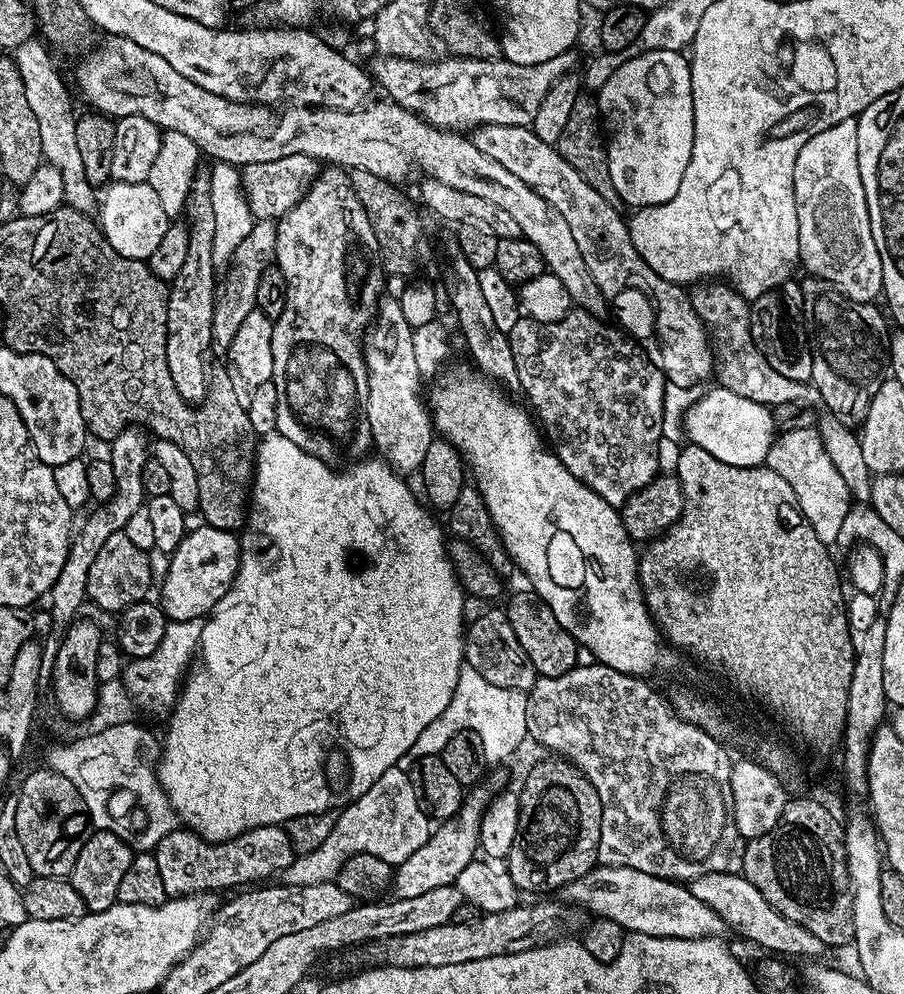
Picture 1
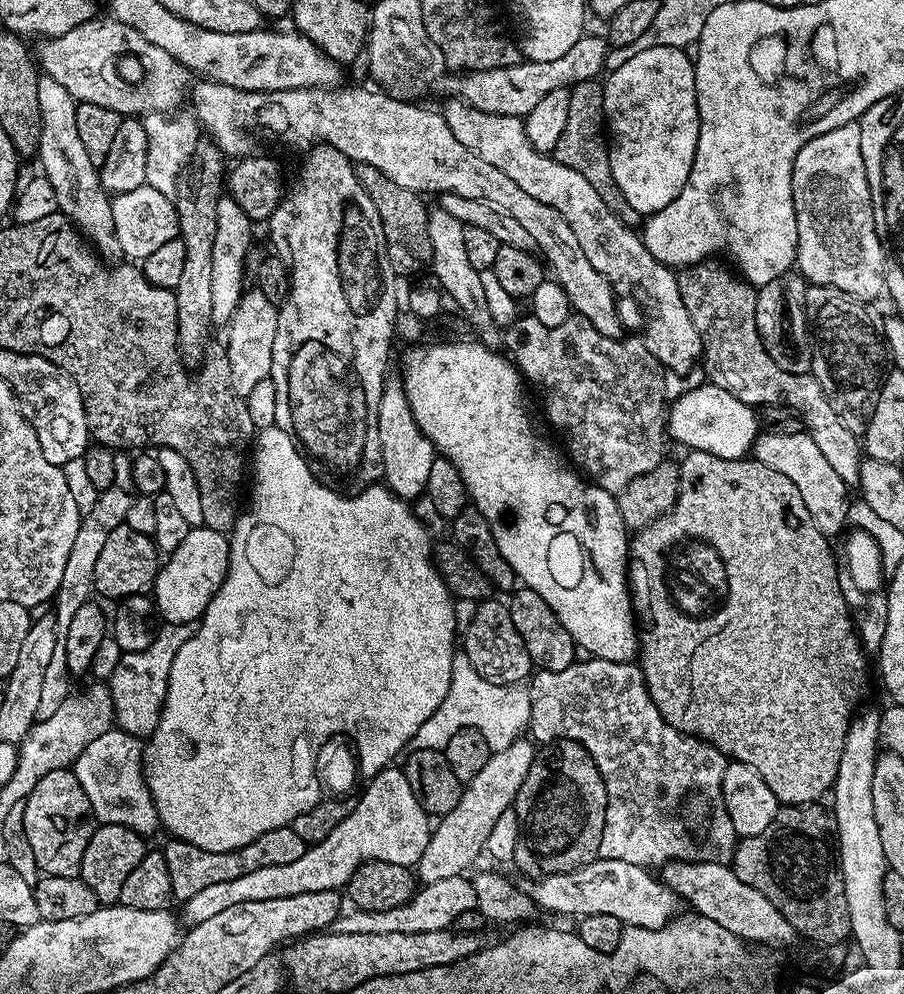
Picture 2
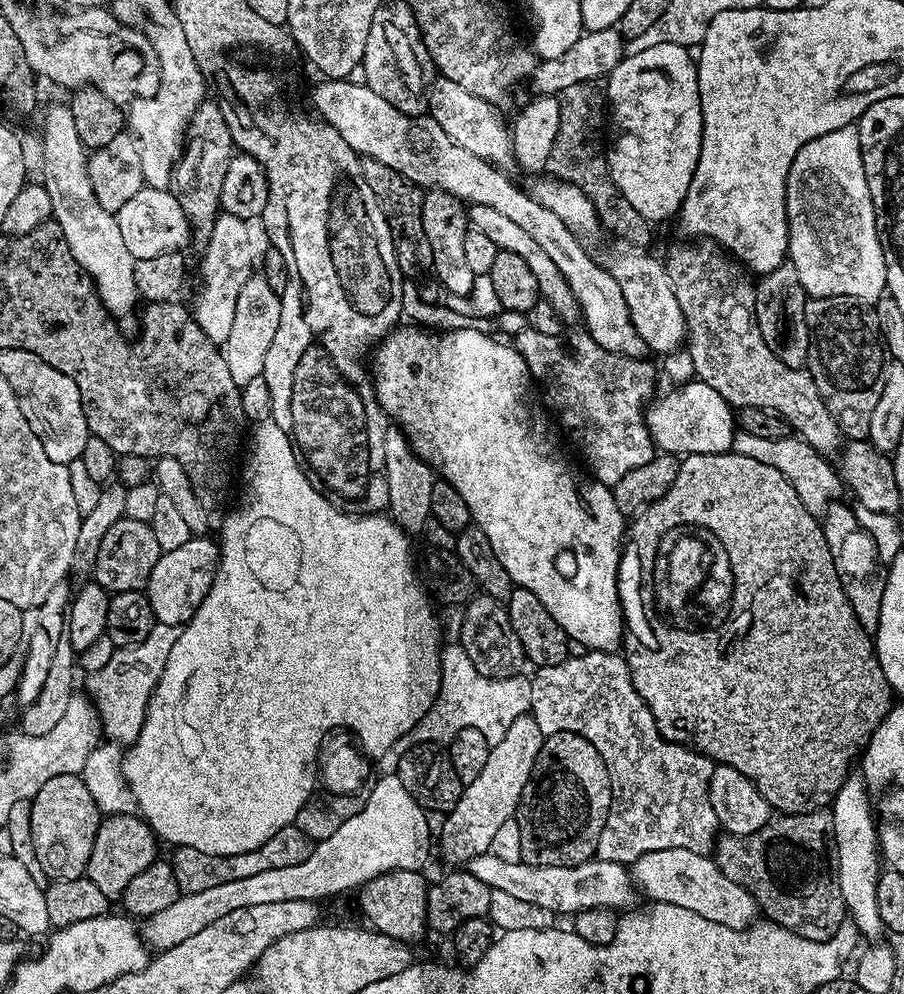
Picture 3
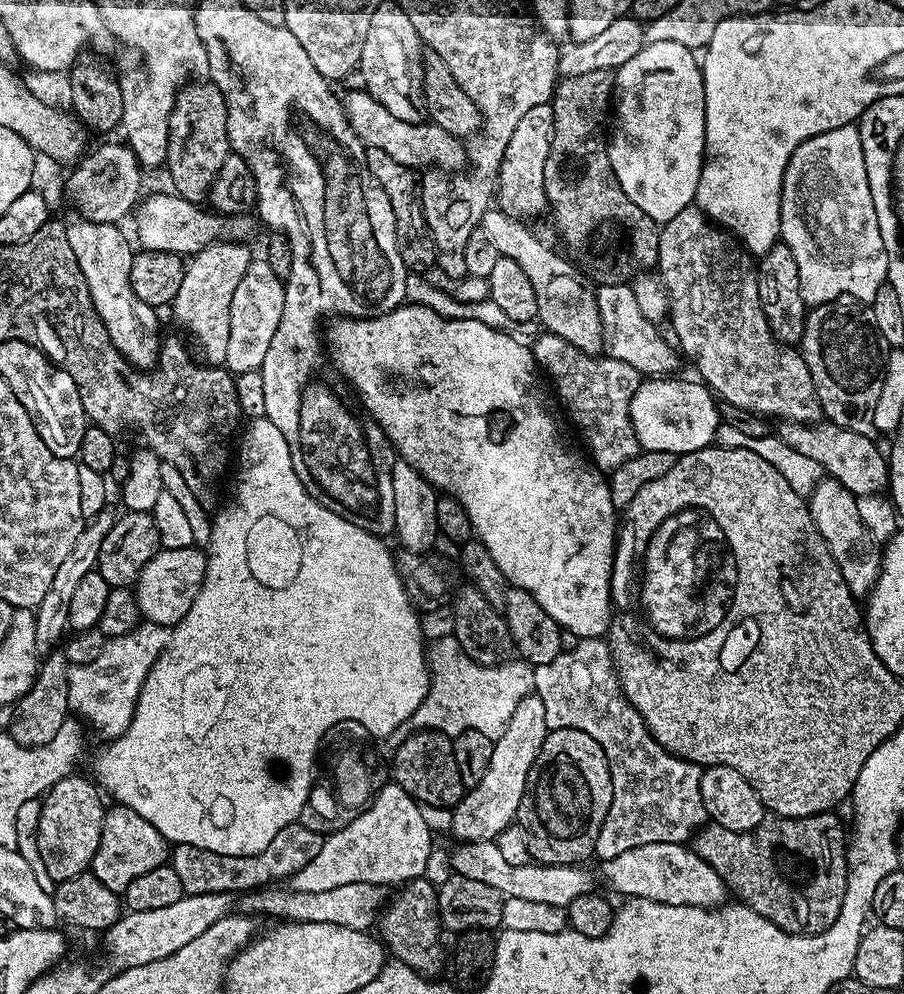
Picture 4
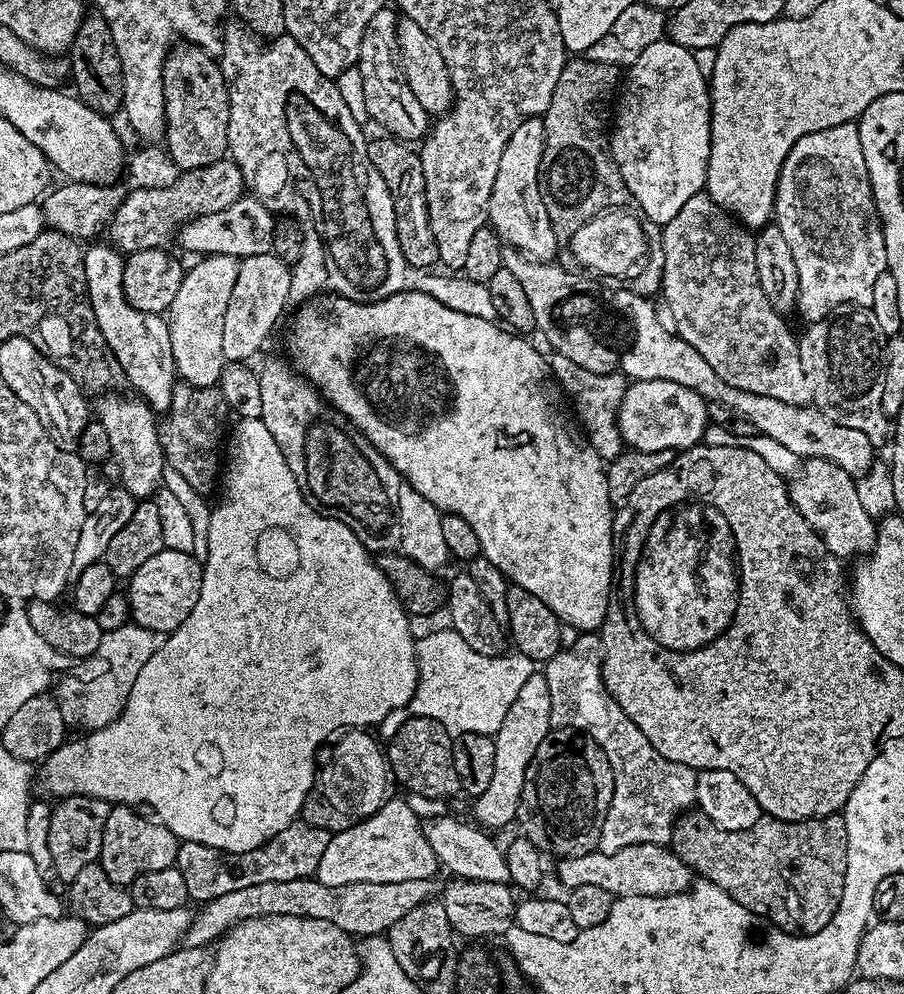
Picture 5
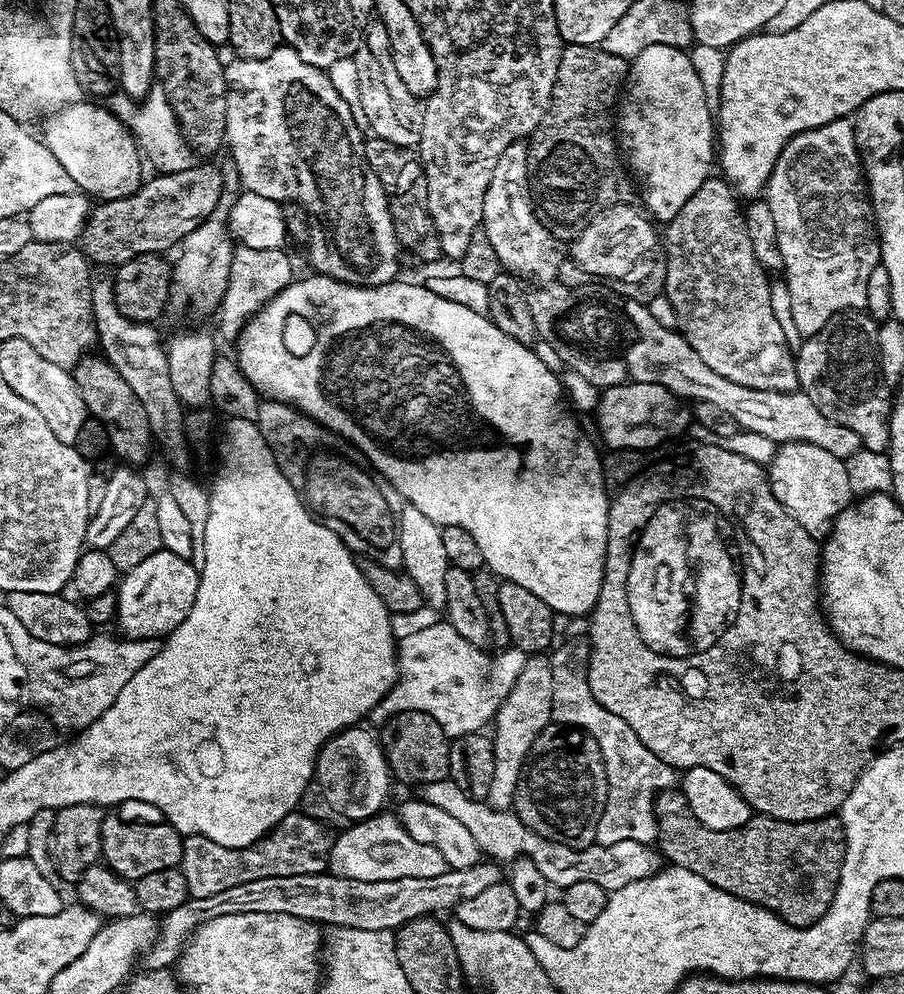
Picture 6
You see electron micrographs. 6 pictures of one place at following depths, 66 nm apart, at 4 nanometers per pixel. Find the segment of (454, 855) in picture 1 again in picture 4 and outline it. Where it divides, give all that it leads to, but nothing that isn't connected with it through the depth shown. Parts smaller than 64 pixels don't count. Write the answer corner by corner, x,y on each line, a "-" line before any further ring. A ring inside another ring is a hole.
535,694
522,698
514,714
510,714
506,730
502,730
502,734
492,745
490,766
486,766
482,782
478,782
474,788
467,789
461,800
451,809
452,832
457,836
457,841
495,841
496,837
502,834
502,830
512,825
520,811
528,775
542,750
542,742
546,742
549,731
550,717
545,700

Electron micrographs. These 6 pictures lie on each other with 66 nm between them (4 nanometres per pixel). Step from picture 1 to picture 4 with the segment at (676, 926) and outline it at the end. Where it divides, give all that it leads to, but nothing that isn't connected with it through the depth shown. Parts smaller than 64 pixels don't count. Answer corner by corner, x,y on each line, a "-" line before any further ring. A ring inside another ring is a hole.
469,840
459,845
460,849
452,856
455,875
474,878
474,882
483,882
494,886
505,898
527,898
529,902
547,902
550,906
567,909
574,898
593,891
592,876
584,866
571,864
542,864
530,862
526,866
510,866
502,858
502,850
490,840

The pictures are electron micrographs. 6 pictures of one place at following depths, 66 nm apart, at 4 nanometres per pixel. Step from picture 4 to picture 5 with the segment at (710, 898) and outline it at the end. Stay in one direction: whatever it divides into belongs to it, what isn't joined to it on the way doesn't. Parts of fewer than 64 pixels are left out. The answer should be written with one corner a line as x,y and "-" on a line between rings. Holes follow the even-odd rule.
639,844
626,846
614,854
594,851
581,856
566,856
555,861
556,876
565,884
565,889
571,890
578,886
602,886
614,898
622,896
669,896
676,892
685,891
693,883
694,873
677,856
671,847
663,844

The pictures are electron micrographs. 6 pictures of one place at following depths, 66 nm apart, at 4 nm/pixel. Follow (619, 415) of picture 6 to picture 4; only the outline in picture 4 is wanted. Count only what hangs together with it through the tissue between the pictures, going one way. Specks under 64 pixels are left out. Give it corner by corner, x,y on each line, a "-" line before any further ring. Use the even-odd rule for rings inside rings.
676,378
645,379
630,402
630,422
645,452
697,452
709,447
716,431
722,428
717,397
703,383
672,379

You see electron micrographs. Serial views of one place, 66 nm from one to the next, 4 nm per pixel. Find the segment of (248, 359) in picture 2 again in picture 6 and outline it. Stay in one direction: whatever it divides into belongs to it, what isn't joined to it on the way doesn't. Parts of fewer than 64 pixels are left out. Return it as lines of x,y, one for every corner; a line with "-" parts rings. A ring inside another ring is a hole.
243,246
237,247
230,262
229,280
226,282
225,294
220,300
218,315
220,314
221,341
235,341
240,335
240,329
248,323
250,317
265,308
276,294
293,283
292,260
287,256
284,248
270,250
254,250

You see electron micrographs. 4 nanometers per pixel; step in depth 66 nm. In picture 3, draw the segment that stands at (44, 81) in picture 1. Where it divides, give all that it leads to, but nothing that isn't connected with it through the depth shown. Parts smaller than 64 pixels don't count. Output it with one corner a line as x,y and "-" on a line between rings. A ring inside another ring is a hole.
67,103
52,104
44,112
44,177
42,183
46,194
50,194
52,219
62,226
66,246
78,262
80,269
94,282
100,301
112,319
128,334
137,327
136,300
138,293
134,286
135,258
122,239
115,215
106,211
98,202
88,172
89,149
78,138
74,126
74,114

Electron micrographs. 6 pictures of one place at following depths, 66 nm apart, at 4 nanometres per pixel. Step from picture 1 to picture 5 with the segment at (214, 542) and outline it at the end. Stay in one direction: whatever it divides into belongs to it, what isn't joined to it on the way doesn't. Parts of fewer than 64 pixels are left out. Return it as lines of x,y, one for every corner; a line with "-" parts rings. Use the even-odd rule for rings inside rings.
165,547
154,554
154,558
138,566
136,573
127,581
126,595
131,623
155,632
173,632
182,626
182,622
186,622
186,618
190,618
190,610
194,610
194,602
198,602
200,597
203,577
204,565
191,552

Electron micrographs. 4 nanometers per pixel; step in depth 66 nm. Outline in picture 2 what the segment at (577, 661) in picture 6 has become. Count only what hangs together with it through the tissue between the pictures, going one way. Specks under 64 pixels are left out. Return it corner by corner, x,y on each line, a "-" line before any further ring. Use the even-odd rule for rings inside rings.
584,658
566,666
566,670
537,671
531,677
528,693
531,739
537,745
548,746
563,736
578,738
602,774
608,805
599,859
634,862
634,866
649,870
655,869
655,864
663,866
672,860
685,860
691,864
728,864
731,861
738,837
722,794
726,757
699,736
686,736
664,721
658,706
654,706
650,698
644,673
635,663

